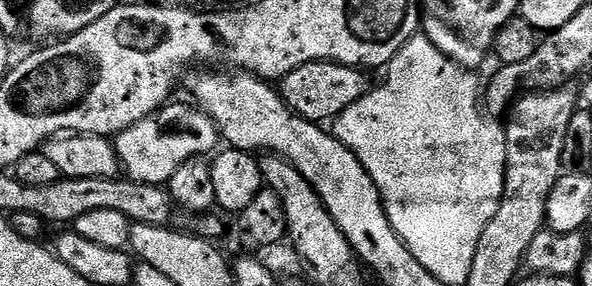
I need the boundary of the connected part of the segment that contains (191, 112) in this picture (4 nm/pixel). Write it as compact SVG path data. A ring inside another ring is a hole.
M170 102L158 112L135 122L135 126L117 133L117 157L120 158L124 175L128 179L144 184L168 185L175 170L179 170L183 162L208 157L218 147L217 123L199 108L186 104Z

